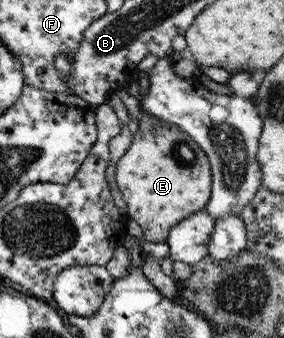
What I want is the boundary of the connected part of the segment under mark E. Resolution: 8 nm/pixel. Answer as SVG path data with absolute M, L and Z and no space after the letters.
M146 110L139 121L131 145L116 163L116 187L126 202L127 215L134 220L150 243L166 242L168 234L182 219L204 209L210 199L210 165L198 143L182 128Z

